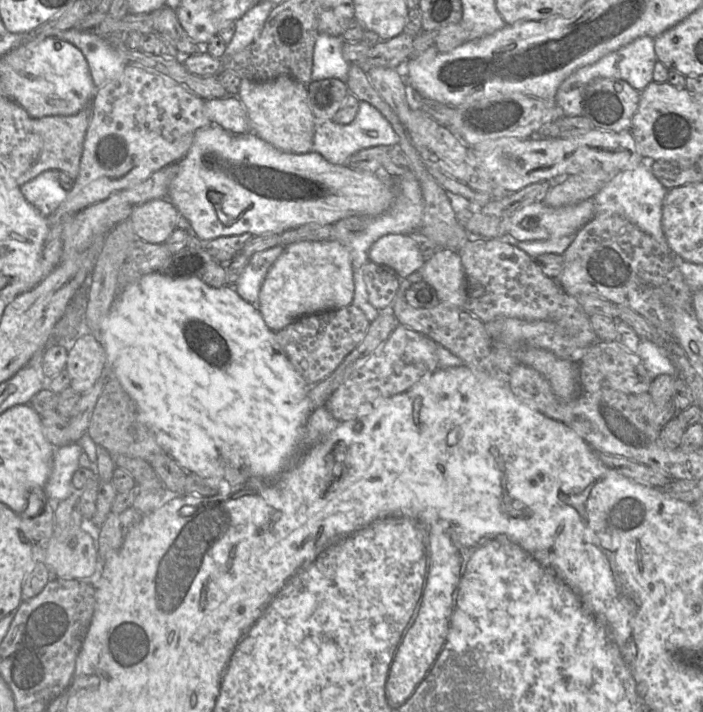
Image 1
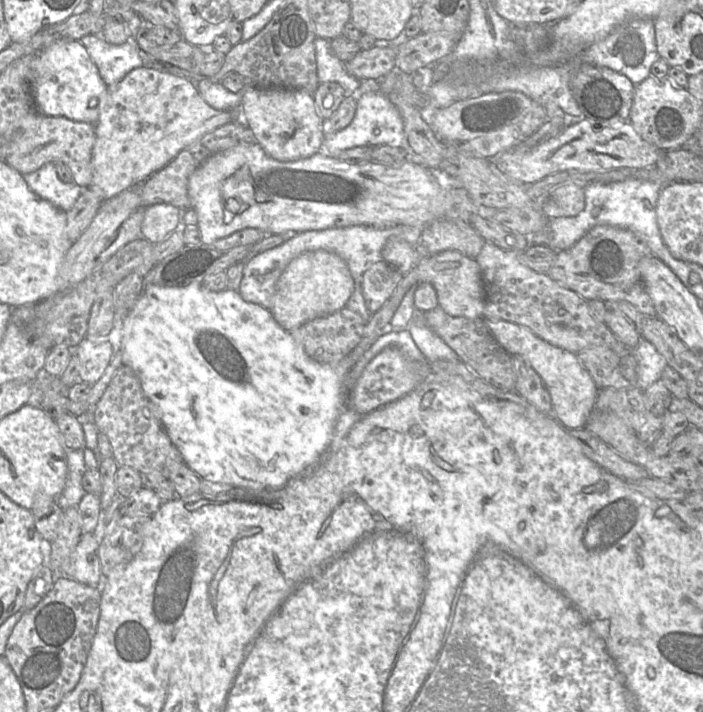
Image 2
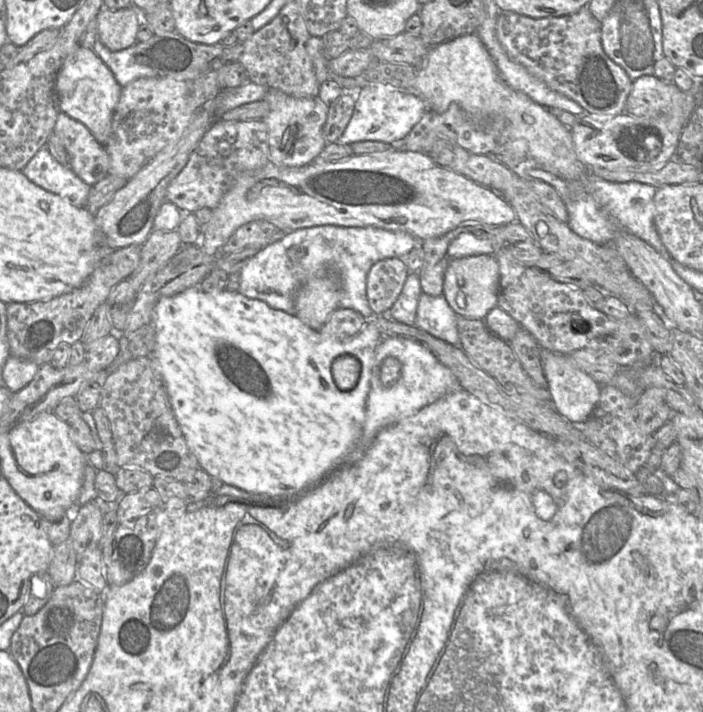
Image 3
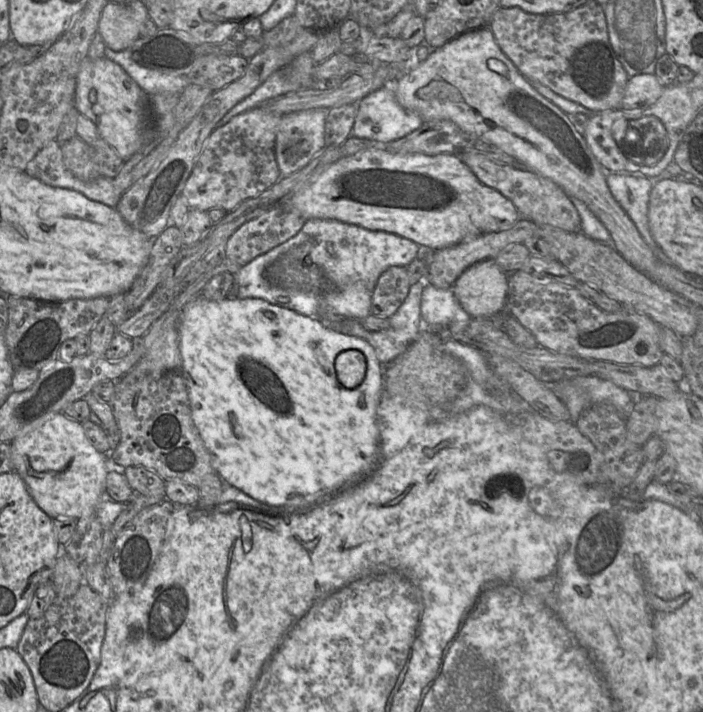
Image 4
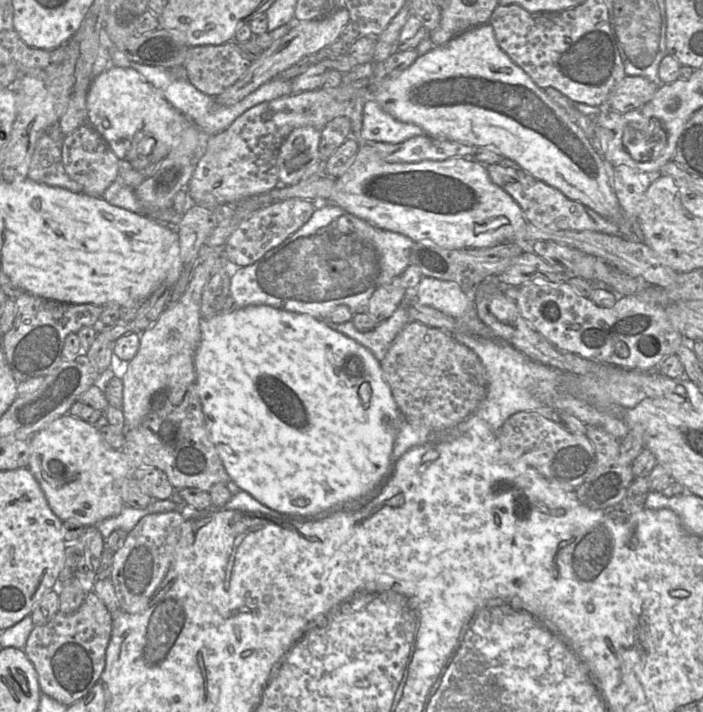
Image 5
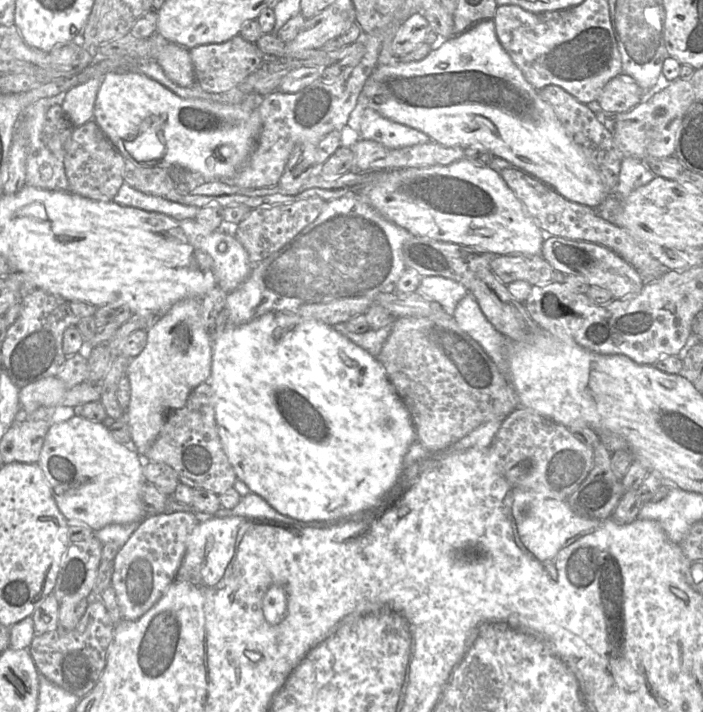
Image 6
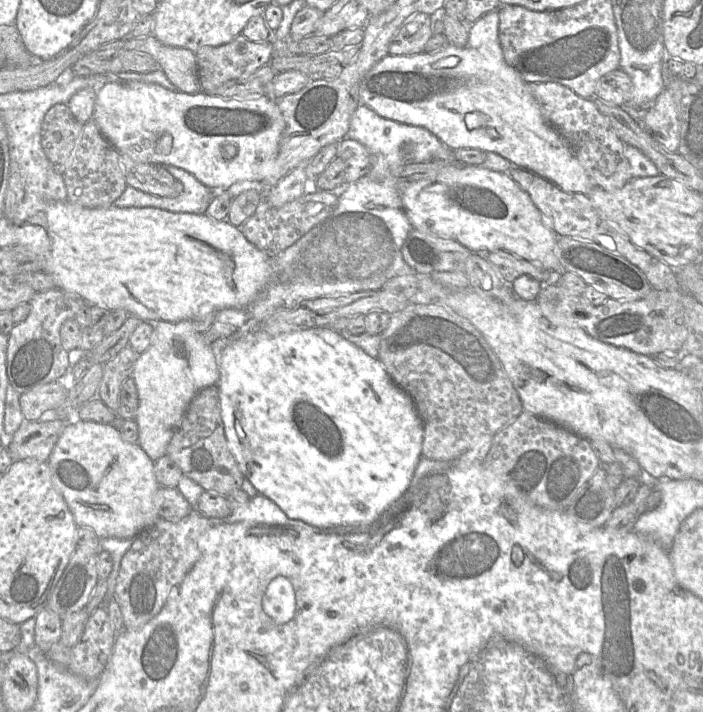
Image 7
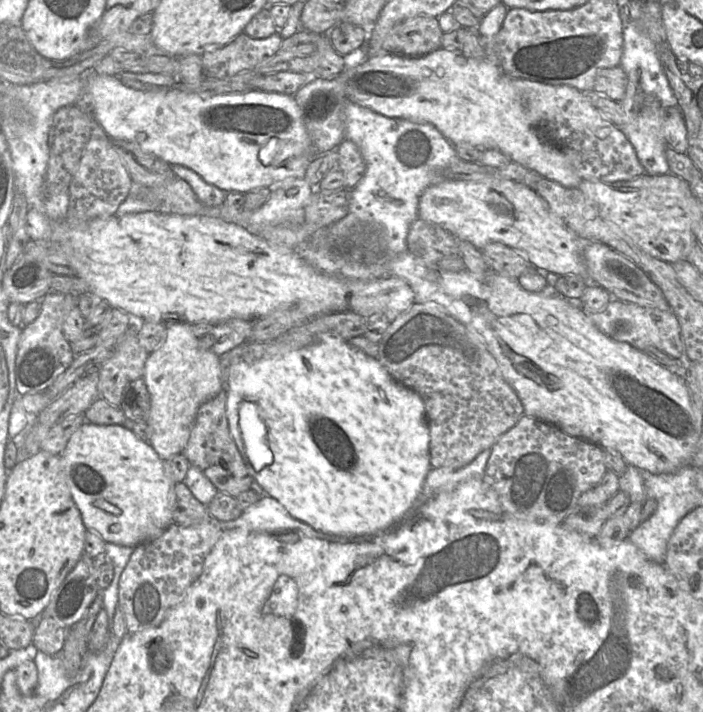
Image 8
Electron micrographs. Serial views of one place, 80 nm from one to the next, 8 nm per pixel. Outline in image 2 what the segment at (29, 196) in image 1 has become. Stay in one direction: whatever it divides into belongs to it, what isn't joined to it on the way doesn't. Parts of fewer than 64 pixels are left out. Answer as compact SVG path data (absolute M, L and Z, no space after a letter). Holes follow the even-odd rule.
M53 162L46 163L38 170L24 175L24 178L31 191L65 212L75 205L83 192L83 188L75 182L62 182Z

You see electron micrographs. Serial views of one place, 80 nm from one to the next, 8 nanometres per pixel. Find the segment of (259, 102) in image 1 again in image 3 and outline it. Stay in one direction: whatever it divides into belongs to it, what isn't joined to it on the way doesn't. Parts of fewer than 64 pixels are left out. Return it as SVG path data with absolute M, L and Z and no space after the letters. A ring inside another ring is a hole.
M268 89L264 98L269 111L262 119L268 131L268 156L274 164L282 167L301 167L313 162L327 145L323 134L328 107L316 97L301 97L286 94L278 89Z

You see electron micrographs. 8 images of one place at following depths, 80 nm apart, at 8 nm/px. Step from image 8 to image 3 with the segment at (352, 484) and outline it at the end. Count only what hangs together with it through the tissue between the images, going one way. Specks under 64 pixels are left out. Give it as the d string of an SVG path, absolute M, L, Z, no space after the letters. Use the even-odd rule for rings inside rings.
M194 286L174 296L159 299L153 309L150 324L154 328L154 347L150 356L158 364L158 371L164 382L175 418L201 469L206 471L214 482L234 486L250 494L253 500L262 504L272 501L283 501L287 504L352 459L360 450L363 443L367 398L375 365L375 351L382 337L379 330L373 326L376 325L376 318L354 337L336 340L323 337L318 330L303 323L294 313L272 308L262 300L246 297L239 291L231 292L226 289L207 292L199 286ZM342 355L356 357L362 366L360 379L355 388L350 391L339 389L332 376L332 363Z

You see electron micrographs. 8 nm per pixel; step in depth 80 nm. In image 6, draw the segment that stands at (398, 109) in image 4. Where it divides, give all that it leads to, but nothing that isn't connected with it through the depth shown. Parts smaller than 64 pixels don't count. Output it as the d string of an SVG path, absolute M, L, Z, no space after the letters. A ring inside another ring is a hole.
M371 107L362 114L360 136L389 149L399 149L430 141L423 132L383 117Z

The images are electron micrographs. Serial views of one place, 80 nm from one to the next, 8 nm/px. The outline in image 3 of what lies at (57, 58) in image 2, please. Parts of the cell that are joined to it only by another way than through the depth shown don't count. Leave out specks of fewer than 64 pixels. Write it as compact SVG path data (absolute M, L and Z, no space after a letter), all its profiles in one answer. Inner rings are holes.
M83 46L66 58L55 80L59 111L86 125L101 144L109 138L111 119L121 90L107 65L92 49Z

